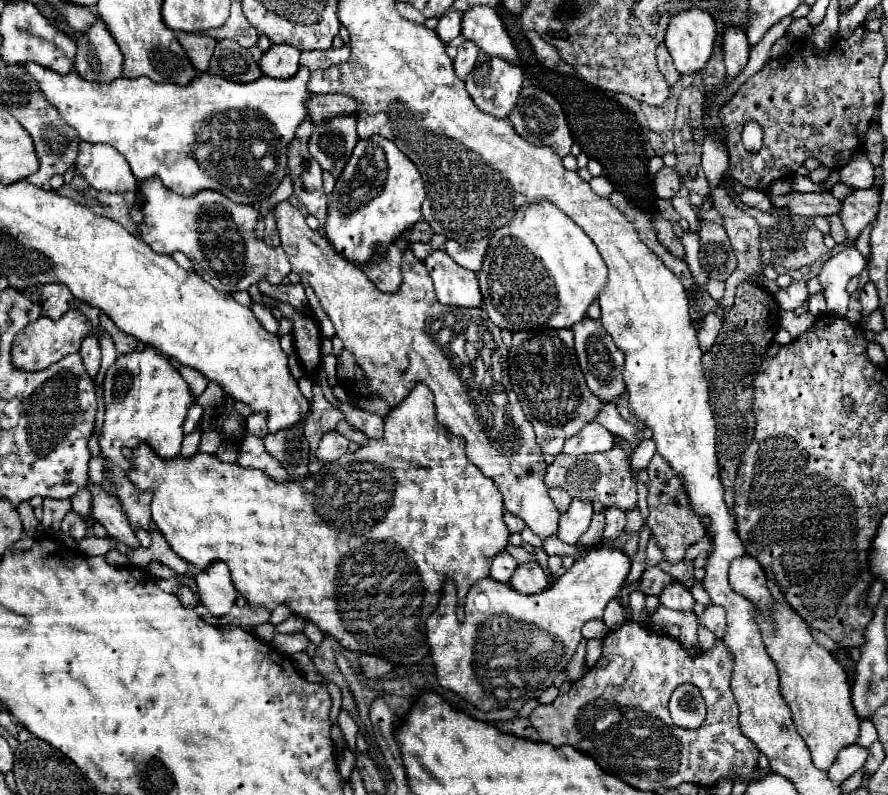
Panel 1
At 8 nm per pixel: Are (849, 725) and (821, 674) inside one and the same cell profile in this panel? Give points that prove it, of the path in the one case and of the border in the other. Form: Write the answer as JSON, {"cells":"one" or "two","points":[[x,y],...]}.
{"cells":"one","points":[[842,709]]}

